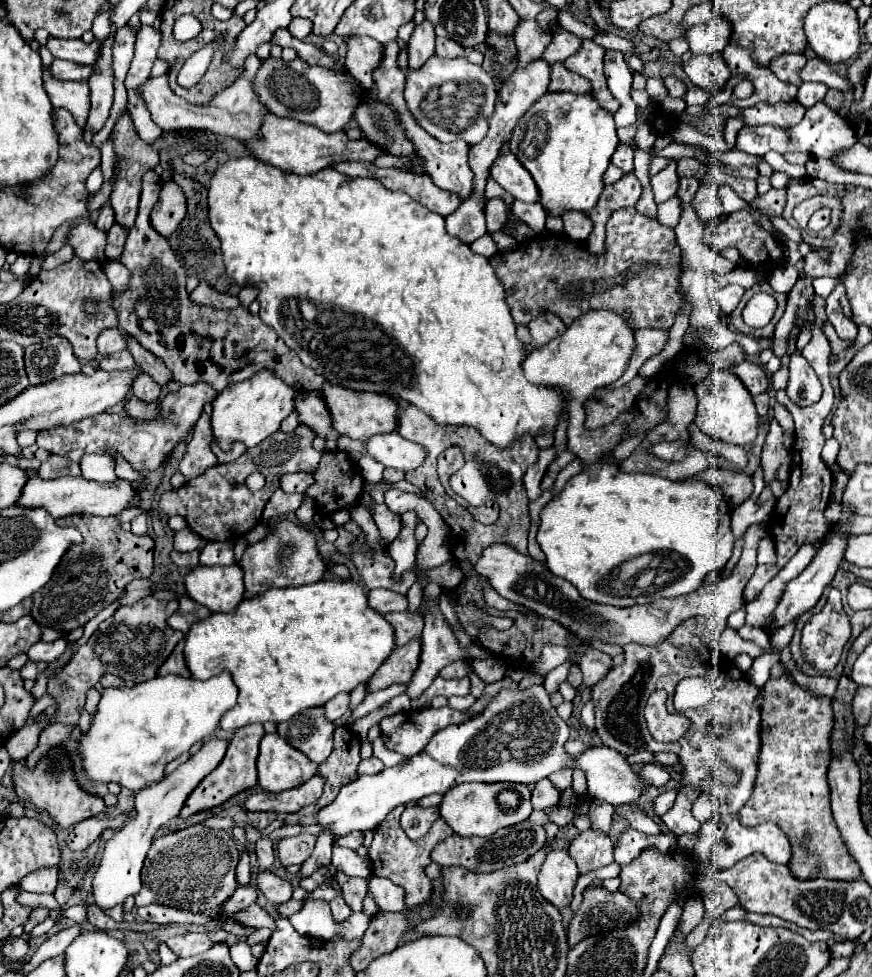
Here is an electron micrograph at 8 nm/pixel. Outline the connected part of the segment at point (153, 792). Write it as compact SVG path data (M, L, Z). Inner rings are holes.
M207 740L201 746L201 750L195 756L191 756L185 764L181 764L173 774L167 774L159 784L153 784L153 786L137 792L137 796L135 796L135 814L137 816L131 822L123 824L123 828L119 828L119 832L115 832L115 836L105 844L101 864L93 876L95 904L103 912L125 902L127 896L135 896L141 890L141 866L151 848L155 832L179 814L179 810L183 808L185 800L195 790L195 786L209 772L213 772L219 766L221 758L225 756L225 750L227 750L225 740Z

